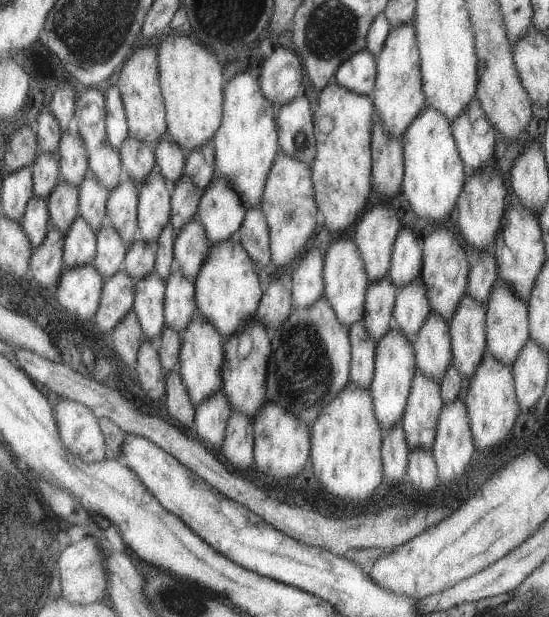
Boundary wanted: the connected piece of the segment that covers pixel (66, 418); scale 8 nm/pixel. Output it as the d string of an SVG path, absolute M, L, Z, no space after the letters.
M63 398L54 404L53 412L58 436L73 457L88 464L107 457L98 419L89 408Z

